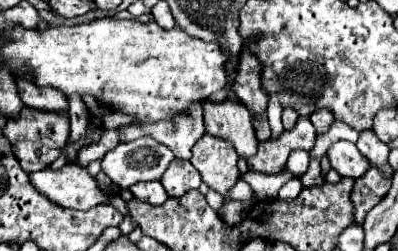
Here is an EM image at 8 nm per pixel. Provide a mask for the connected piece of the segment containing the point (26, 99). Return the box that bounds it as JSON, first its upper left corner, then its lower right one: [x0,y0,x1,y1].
[16,78,68,112]

